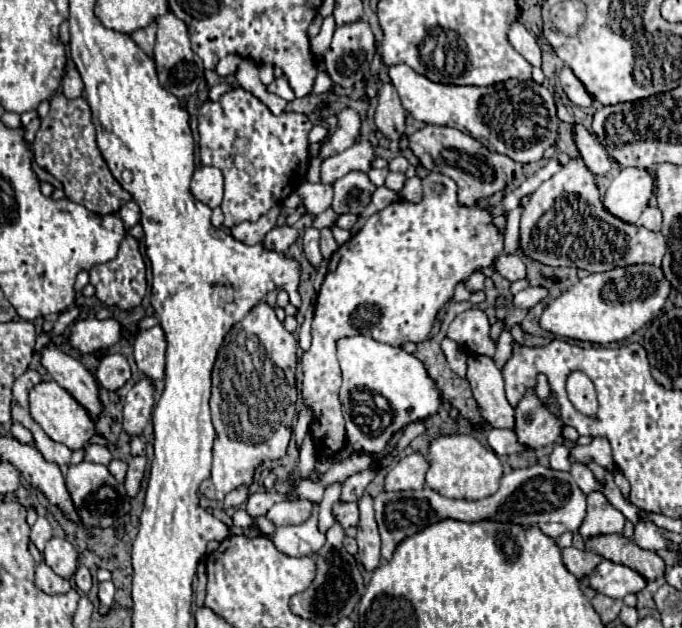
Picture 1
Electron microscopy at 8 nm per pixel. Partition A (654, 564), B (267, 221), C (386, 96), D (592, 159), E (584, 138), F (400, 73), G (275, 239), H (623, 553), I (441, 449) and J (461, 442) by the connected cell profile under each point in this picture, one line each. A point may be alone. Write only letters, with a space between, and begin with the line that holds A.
A H
B
C
D E
F
G
I J

